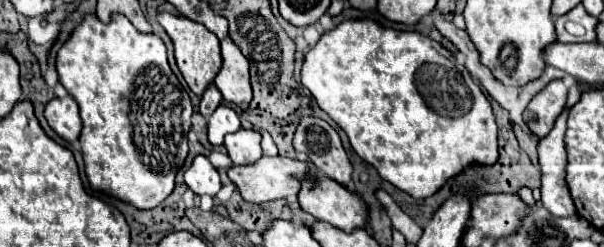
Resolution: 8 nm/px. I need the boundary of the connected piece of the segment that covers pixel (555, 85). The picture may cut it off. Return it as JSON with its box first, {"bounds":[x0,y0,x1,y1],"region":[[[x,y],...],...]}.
{"bounds":[522,80,568,138],"region":[[[554,80],[530,100],[522,118],[536,138],[548,136],[548,132],[552,130],[556,118],[560,116],[566,104],[566,94],[568,94],[568,88],[564,86],[564,82]]]}

